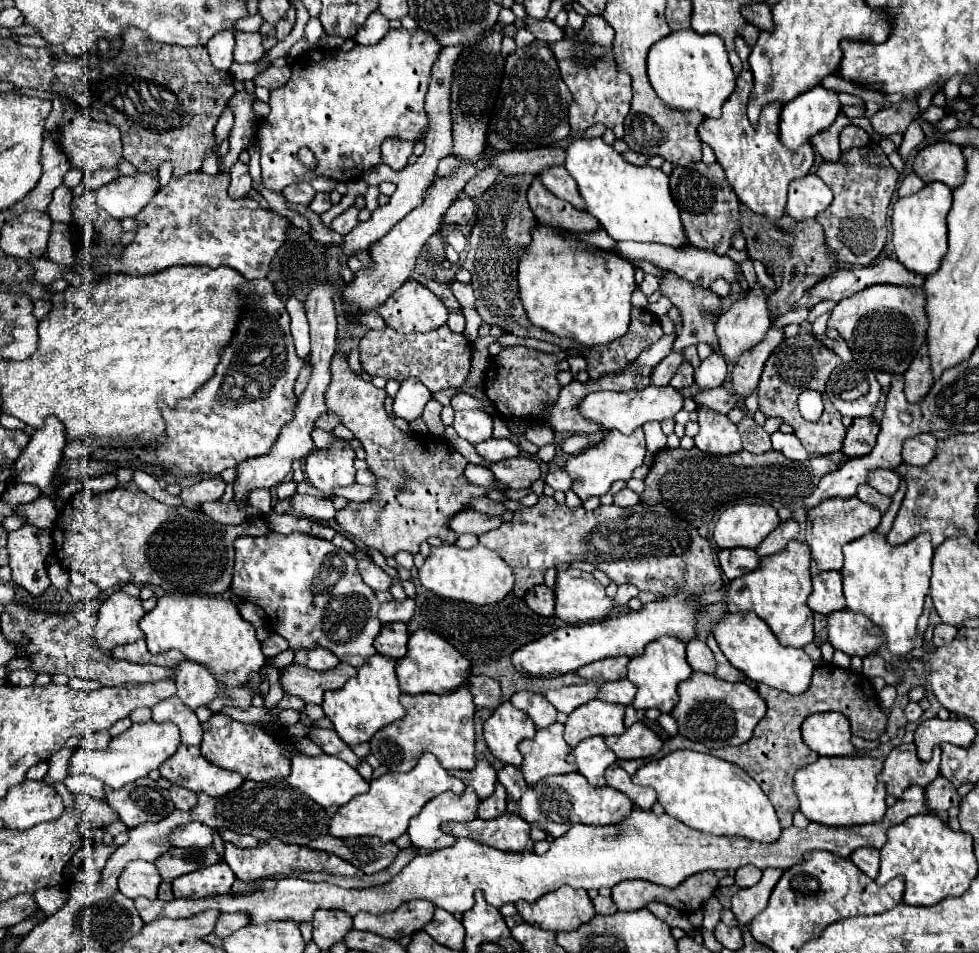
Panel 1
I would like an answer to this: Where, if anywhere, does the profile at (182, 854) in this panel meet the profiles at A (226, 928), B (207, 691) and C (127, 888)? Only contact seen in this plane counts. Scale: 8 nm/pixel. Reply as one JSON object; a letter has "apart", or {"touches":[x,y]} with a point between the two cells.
{"A":"apart","B":"apart","C":{"touches":[158,871]}}

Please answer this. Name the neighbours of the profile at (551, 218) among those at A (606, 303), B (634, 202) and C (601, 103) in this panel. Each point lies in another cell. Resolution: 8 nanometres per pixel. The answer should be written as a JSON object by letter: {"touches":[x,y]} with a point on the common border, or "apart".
{"A":{"touches":[548,224]},"B":{"touches":[594,216]},"C":"apart"}

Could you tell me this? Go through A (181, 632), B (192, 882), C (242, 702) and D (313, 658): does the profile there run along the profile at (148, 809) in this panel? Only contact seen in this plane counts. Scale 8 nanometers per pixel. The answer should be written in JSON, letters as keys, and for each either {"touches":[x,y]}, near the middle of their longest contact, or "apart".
{"A":"apart","B":"apart","C":"apart","D":"apart"}

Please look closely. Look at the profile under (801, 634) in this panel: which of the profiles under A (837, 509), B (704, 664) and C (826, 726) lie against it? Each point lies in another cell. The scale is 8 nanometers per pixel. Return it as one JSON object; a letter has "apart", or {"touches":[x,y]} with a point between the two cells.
{"A":{"touches":[809,548]},"B":"apart","C":"apart"}

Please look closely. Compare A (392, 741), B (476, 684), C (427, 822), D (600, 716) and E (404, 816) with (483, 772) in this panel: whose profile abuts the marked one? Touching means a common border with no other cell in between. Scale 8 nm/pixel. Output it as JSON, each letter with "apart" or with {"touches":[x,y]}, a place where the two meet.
{"A":{"touches":[465,769]},"B":"apart","C":{"touches":[474,791]},"D":"apart","E":{"touches":[457,777]}}

